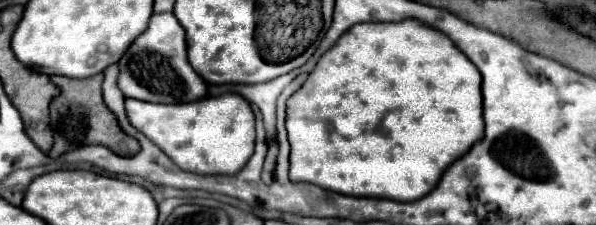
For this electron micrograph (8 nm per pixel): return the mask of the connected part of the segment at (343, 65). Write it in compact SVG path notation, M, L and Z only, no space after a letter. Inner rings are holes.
M399 22L399 24L355 24L349 28L337 44L319 58L315 70L309 74L307 82L287 100L287 132L291 144L291 182L309 182L323 190L331 190L355 198L385 198L395 202L413 202L427 196L439 184L443 172L459 158L463 158L481 138L485 122L481 110L481 74L471 60L445 36L437 30L423 26L421 22Z

